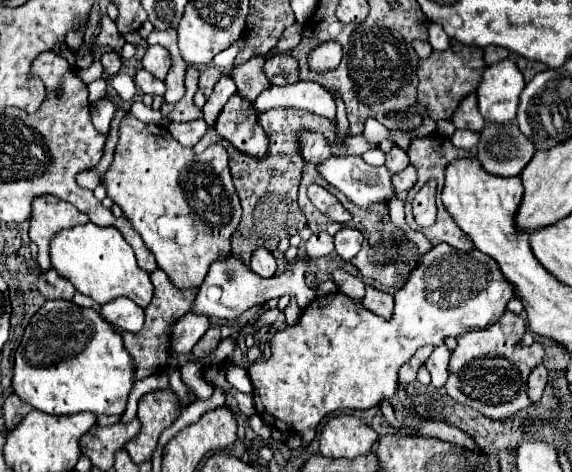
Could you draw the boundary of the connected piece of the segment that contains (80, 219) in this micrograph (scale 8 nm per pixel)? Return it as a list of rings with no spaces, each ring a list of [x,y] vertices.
[[[54,195],[36,197],[32,203],[32,219],[30,219],[30,239],[38,245],[38,265],[42,273],[52,269],[50,263],[50,241],[62,229],[70,229],[76,225],[86,225],[90,219],[80,213],[72,203],[62,201]]]

